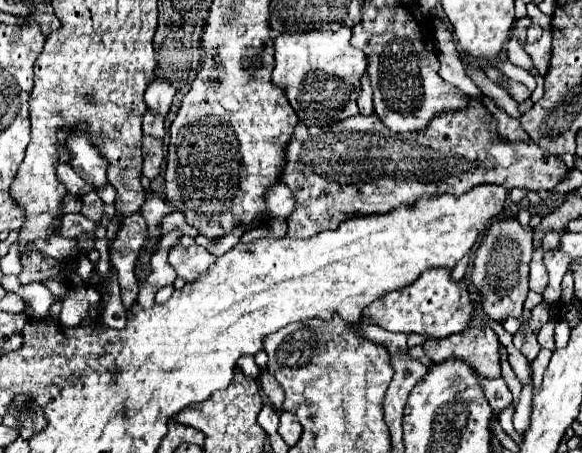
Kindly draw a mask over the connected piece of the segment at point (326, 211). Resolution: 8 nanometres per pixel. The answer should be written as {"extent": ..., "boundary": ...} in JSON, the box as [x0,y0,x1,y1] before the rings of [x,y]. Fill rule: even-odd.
{"extent":[280,99,566,239],"boundary":[[[470,99],[462,111],[440,113],[428,123],[426,129],[408,133],[390,131],[378,119],[378,115],[346,117],[326,129],[298,123],[286,145],[286,165],[280,175],[280,181],[292,191],[296,199],[294,211],[286,219],[286,237],[308,239],[354,217],[388,213],[402,205],[414,205],[418,199],[436,197],[442,193],[452,193],[458,197],[476,185],[492,183],[502,185],[508,191],[514,187],[528,191],[552,191],[560,181],[566,179],[566,175],[566,165],[552,155],[544,155],[544,151],[536,147],[534,141],[502,141],[496,129],[496,119],[480,99]],[[330,179],[342,179],[342,183],[350,183],[350,187],[338,187],[338,183],[330,183]],[[354,179],[370,179],[370,183],[354,183]],[[420,179],[438,179],[438,183],[420,183]]]}

